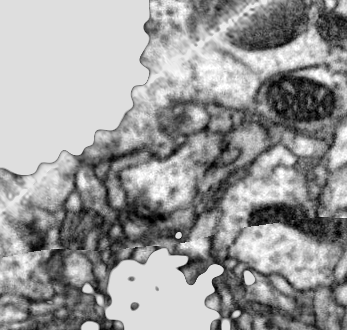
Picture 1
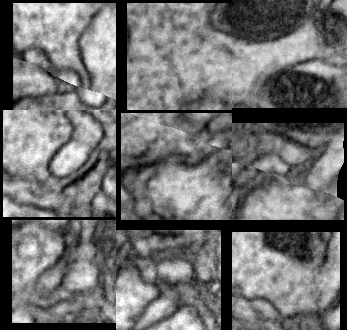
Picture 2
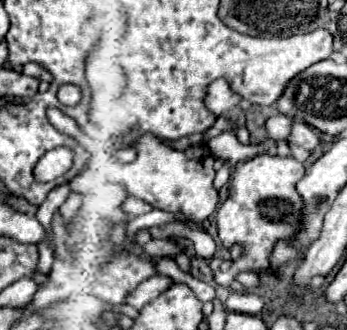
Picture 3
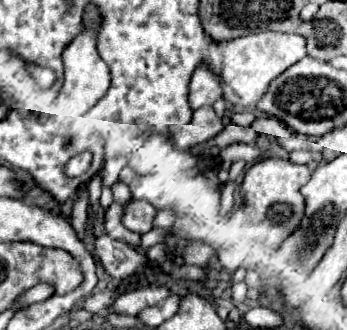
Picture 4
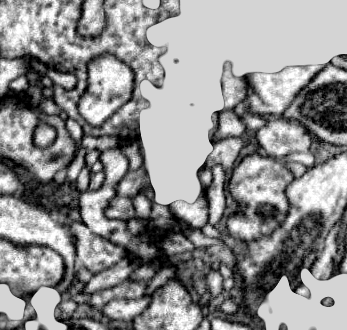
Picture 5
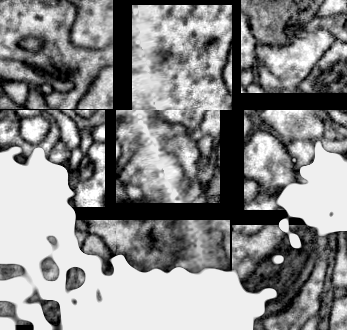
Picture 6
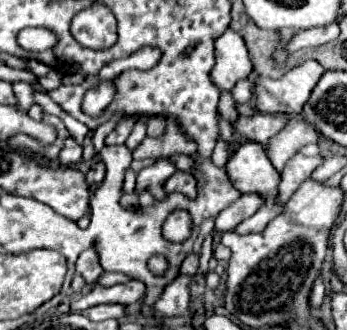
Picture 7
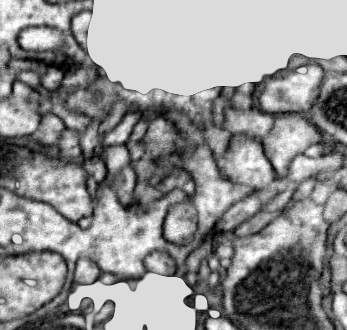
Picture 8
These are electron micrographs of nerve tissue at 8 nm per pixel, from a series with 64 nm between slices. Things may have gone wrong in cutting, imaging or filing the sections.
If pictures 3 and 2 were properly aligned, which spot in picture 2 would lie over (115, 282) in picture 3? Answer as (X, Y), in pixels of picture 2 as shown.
(117, 306)

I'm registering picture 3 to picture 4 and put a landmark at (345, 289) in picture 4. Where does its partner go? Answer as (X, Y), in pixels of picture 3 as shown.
(336, 281)

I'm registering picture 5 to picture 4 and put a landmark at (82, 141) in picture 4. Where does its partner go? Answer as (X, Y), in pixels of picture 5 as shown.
(58, 135)

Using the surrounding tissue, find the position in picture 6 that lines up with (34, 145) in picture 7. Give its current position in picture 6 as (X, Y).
(24, 139)

